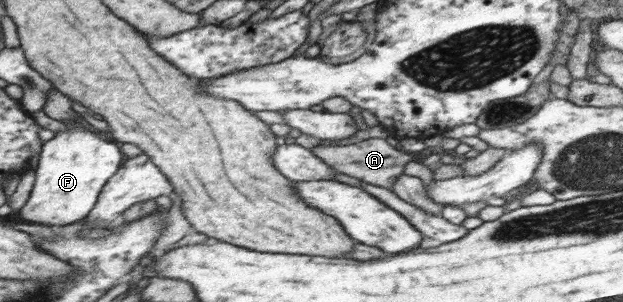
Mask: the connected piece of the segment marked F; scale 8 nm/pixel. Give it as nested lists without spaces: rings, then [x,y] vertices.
[[[66,122],[68,129],[45,143],[40,156],[35,186],[27,204],[20,210],[27,223],[67,226],[89,218],[108,183],[127,161],[116,140],[87,123]]]

